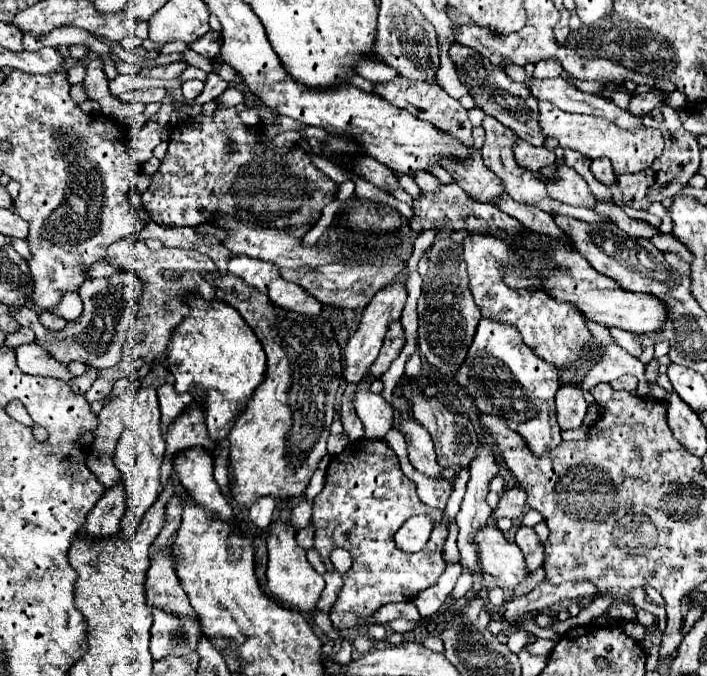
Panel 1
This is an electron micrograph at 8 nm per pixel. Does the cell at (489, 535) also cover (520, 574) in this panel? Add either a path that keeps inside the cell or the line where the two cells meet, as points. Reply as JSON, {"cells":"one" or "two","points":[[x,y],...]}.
{"cells":"one","points":[[501,555]]}

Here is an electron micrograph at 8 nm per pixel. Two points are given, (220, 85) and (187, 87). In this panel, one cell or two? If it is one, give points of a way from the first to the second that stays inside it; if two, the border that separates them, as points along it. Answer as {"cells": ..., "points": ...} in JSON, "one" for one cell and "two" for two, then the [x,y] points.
{"cells":"two","points":[[188,102],[193,102],[197,97],[199,97],[199,95],[203,92],[205,85]]}

